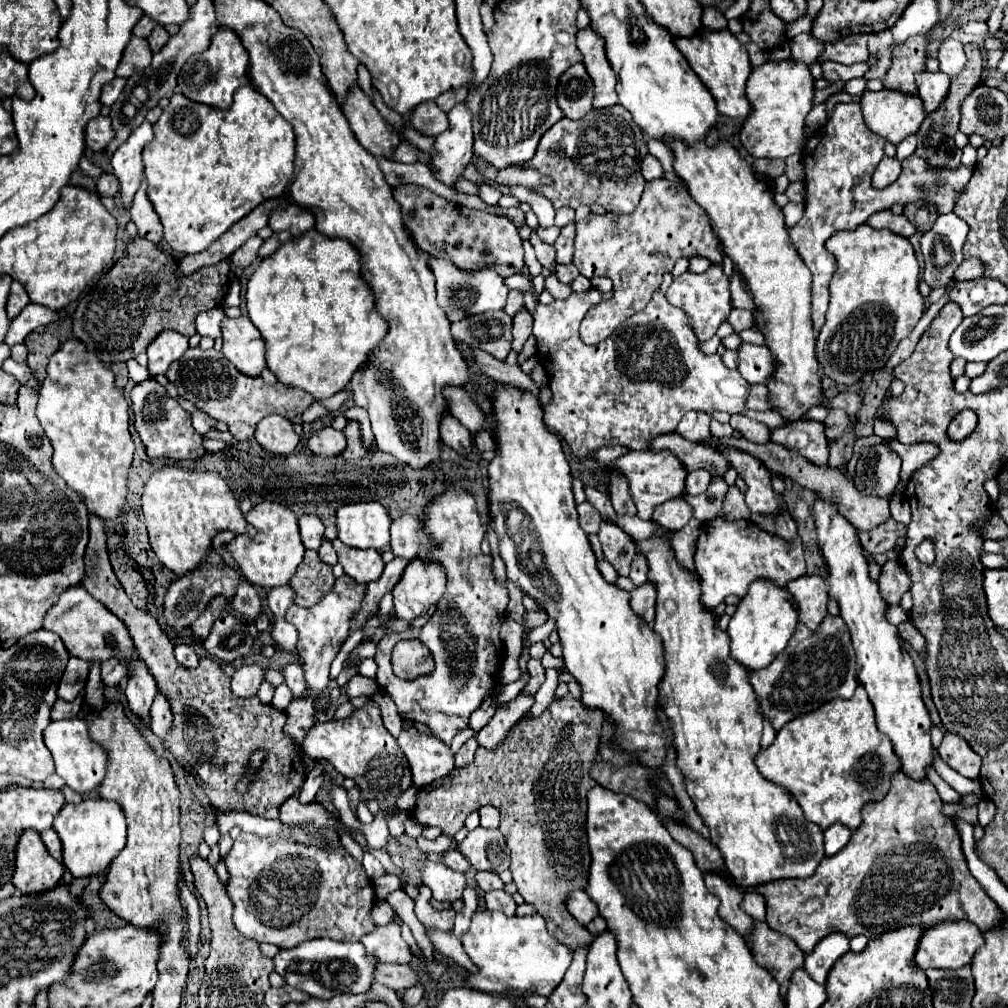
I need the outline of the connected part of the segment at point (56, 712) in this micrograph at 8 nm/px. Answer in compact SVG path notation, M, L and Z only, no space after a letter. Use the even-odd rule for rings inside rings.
M78 696L74 702L64 702L64 700L56 700L54 708L52 708L52 720L64 720L64 718L76 718L80 708L84 704L84 698Z

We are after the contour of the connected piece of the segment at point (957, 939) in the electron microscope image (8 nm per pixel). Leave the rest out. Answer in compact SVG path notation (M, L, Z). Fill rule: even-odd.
M942 920L920 936L916 948L918 968L962 968L970 964L974 952L984 944L982 932L966 920Z

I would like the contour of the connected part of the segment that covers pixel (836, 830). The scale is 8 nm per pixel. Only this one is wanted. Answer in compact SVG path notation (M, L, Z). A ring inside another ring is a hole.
M840 822L832 824L830 828L826 828L826 830L824 830L826 856L834 856L836 852L840 852L840 850L846 846L846 842L850 840L850 834L852 834L852 832L850 832L844 824L840 824Z

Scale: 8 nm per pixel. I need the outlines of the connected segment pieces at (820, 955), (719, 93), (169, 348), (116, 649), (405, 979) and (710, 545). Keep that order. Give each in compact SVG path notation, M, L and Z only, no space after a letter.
M832 932L830 936L826 936L816 944L812 954L806 956L804 970L808 972L808 976L812 976L812 980L816 980L818 984L824 984L832 964L848 950L850 950L850 940L840 932Z
M702 26L700 32L696 32L696 36L690 36L688 40L674 40L674 44L684 54L690 68L698 74L702 84L710 90L712 98L716 100L718 112L724 116L730 116L730 118L744 120L750 112L750 104L746 100L744 86L746 86L746 80L752 72L752 66L748 60L748 52L738 42L738 38L728 28L710 30L710 28Z
M160 332L156 340L148 346L148 372L154 374L166 374L168 366L178 360L188 350L188 338L180 336L178 332Z
M82 586L68 588L60 596L58 604L46 614L44 628L56 632L62 638L70 656L88 662L106 662L110 658L118 658L128 668L126 678L132 676L132 668L138 660L138 652L136 646L132 644L132 636L128 636L126 624L122 624L118 616L114 616L104 604L100 604L94 596L90 596Z
M376 964L374 980L396 992L402 992L404 988L418 984L418 976L408 964Z
M714 518L704 522L696 544L694 564L702 580L702 602L710 610L714 610L730 594L742 598L754 580L764 578L776 582L776 586L786 586L788 580L796 580L806 574L800 536L796 536L792 544L784 544L784 538L764 532L750 520L730 522L724 518Z

